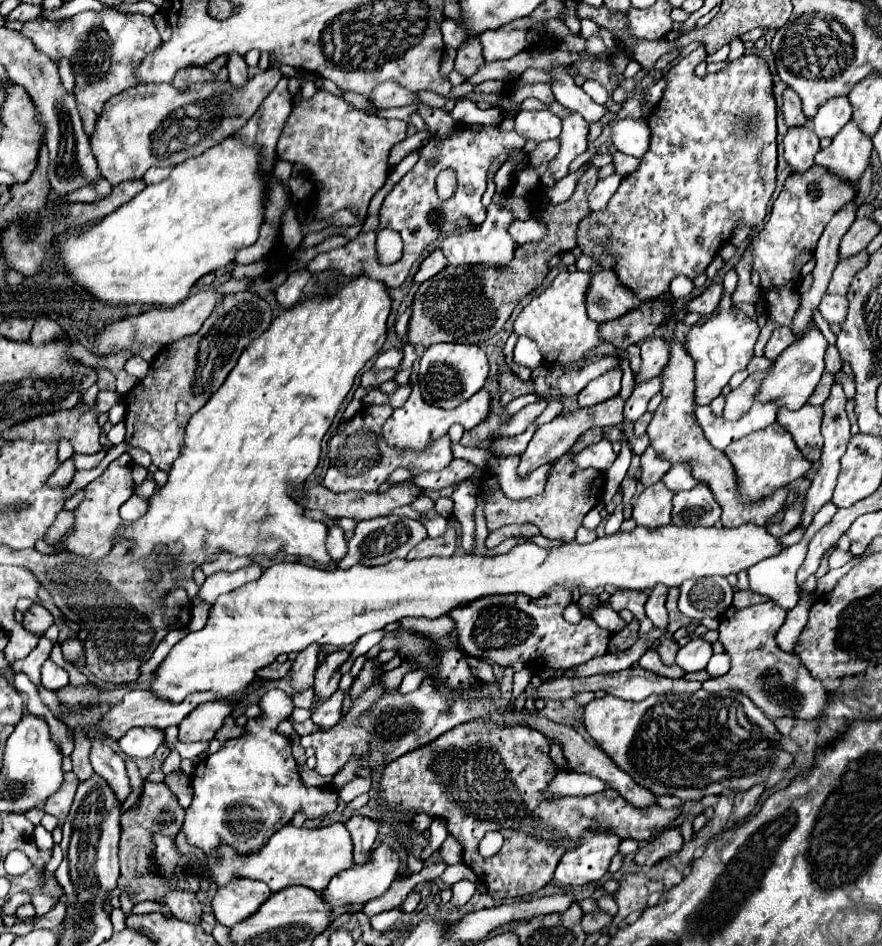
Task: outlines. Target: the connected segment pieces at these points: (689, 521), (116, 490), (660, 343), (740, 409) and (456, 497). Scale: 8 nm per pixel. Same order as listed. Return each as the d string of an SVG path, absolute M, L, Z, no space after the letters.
M701 483L691 491L679 491L673 497L673 523L689 527L711 527L719 521L721 507L715 503L711 489Z
M123 453L105 469L105 473L99 479L95 479L85 487L85 499L73 511L75 515L73 531L65 535L65 539L61 539L59 545L63 545L71 553L77 553L89 559L103 559L103 555L111 551L111 543L119 535L117 531L123 527L121 525L123 521L119 517L119 507L133 495L133 489L135 489L135 483L131 479L131 467L133 467L131 455Z
M661 337L645 339L641 343L641 367L639 373L635 375L635 383L651 381L653 377L657 377L663 371L667 359L669 359L669 347L665 339Z
M757 371L757 373L751 373L741 387L733 389L729 395L727 395L727 403L725 403L725 411L723 411L723 417L727 421L737 421L741 419L753 405L753 397L755 397L755 391L759 387L759 383L763 381L763 375L767 375L767 371Z
M463 481L455 487L453 495L451 495L455 507L453 507L453 515L459 519L461 523L461 547L465 549L465 553L473 553L475 549L475 529L473 529L473 511L477 507L477 487L473 485L473 481Z

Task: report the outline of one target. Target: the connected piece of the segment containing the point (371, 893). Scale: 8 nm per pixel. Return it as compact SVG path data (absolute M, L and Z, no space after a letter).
M379 845L377 851L371 853L371 861L363 867L351 867L349 871L343 871L339 875L335 875L331 879L331 883L327 885L327 889L321 893L323 901L327 903L327 907L335 909L335 907L341 907L345 903L367 903L379 895L383 895L389 885L395 881L397 877L397 871L399 871L399 857L393 849L389 849L387 845Z

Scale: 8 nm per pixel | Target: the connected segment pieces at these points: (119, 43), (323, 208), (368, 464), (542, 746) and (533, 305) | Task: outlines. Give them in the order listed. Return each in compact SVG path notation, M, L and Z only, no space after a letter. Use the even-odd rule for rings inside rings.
M107 7L101 13L85 11L77 13L69 21L57 25L43 15L37 15L31 21L23 23L23 35L33 39L35 47L47 57L59 61L67 57L75 69L75 97L77 107L83 119L83 127L87 135L95 129L95 119L101 115L101 107L113 95L137 85L133 71L139 65L139 59L147 55L147 51L155 51L159 47L159 33L151 21L151 17L139 13L117 13Z
M319 89L311 99L303 99L289 115L283 133L277 143L277 155L289 163L301 163L309 167L311 171L311 181L317 185L315 201L311 207L317 209L315 219L325 219L333 215L339 209L349 209L357 213L359 219L367 215L367 207L371 197L383 187L387 173L389 173L389 151L393 145L401 143L407 135L407 123L397 121L397 119L381 119L377 115L367 115L363 111L353 109L347 105L341 97L331 95L325 89Z
M389 405L363 407L353 419L349 419L347 429L343 433L337 433L331 439L329 443L331 463L327 467L327 475L323 483L327 489L335 493L353 491L353 489L377 493L379 485L385 483L397 467L405 467L411 473L423 473L423 471L441 471L451 463L453 453L451 453L451 441L447 435L439 439L439 443L431 443L431 447L427 447L423 455L411 455L409 451L403 451L403 455L399 455L399 451L391 451L391 447L387 447L379 435L383 423L391 417L391 413L393 409Z
M471 721L465 725L459 725L439 739L423 745L421 749L407 753L399 757L397 761L391 761L379 779L379 797L383 801L383 807L395 809L395 811L407 811L407 813L427 813L429 817L441 817L447 821L447 831L455 835L457 839L463 839L463 861L471 871L481 879L489 895L495 901L509 901L519 899L525 895L531 895L539 889L543 889L551 879L553 871L559 863L559 859L575 849L579 845L579 839L583 839L583 833L591 829L607 829L619 839L635 839L635 841L647 841L667 829L675 817L679 817L681 807L673 809L661 809L659 805L649 807L647 811L639 811L637 807L631 807L627 801L623 801L615 791L605 789L597 795L585 795L585 797L553 797L545 799L543 793L547 791L549 783L553 781L557 769L553 767L553 761L549 759L549 739L543 739L539 731L531 731L527 725L505 725L495 721ZM489 831L499 831L505 837L505 843L501 851L489 859L483 859L479 855L479 841Z
M561 271L551 285L547 285L539 295L535 295L525 309L517 315L513 323L513 331L517 335L531 337L545 363L551 365L567 365L579 361L589 349L603 343L599 339L599 323L591 321L585 313L585 291L587 291L589 273L583 271Z

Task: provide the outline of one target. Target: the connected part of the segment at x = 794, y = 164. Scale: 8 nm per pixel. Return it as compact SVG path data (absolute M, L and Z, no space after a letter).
M791 127L783 139L785 161L793 173L805 173L819 151L819 139L809 127Z

